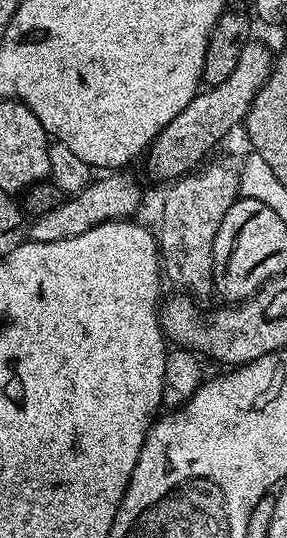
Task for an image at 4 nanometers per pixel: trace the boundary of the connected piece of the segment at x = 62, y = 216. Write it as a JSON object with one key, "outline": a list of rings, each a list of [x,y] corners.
{"outline":[[[114,170],[109,174],[102,174],[99,178],[91,179],[90,185],[77,196],[71,196],[56,210],[50,210],[48,214],[33,217],[34,225],[28,233],[29,239],[38,244],[48,242],[60,242],[73,236],[84,234],[96,226],[100,226],[109,220],[124,220],[133,217],[134,211],[142,204],[142,188],[127,173],[122,170]]]}

